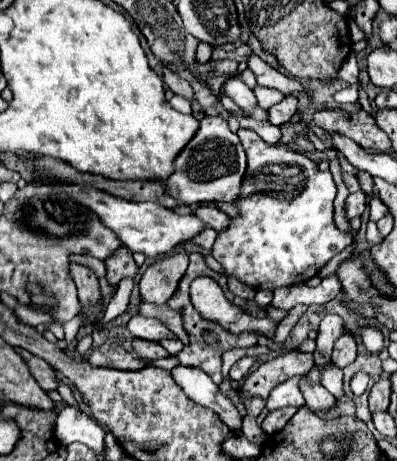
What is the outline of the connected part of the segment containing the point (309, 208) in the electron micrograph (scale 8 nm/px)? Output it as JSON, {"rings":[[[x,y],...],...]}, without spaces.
{"rings":[[[241,128],[237,136],[247,154],[241,196],[233,202],[239,214],[229,220],[225,232],[217,234],[211,254],[223,266],[227,278],[235,276],[255,290],[305,284],[353,242],[361,218],[349,220],[347,232],[339,230],[333,222],[337,186],[329,172],[321,172],[313,160],[299,152],[263,142],[253,130]]]}

